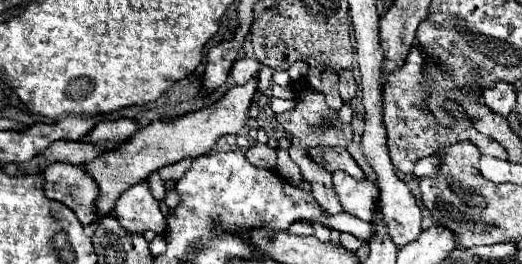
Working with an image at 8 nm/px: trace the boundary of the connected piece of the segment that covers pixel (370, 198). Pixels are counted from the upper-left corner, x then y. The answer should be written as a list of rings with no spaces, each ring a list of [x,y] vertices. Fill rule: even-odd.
[[[332,173],[334,189],[342,195],[344,209],[364,209],[364,221],[370,221],[374,215],[374,205],[378,201],[378,187],[366,179],[358,181],[348,173]]]

